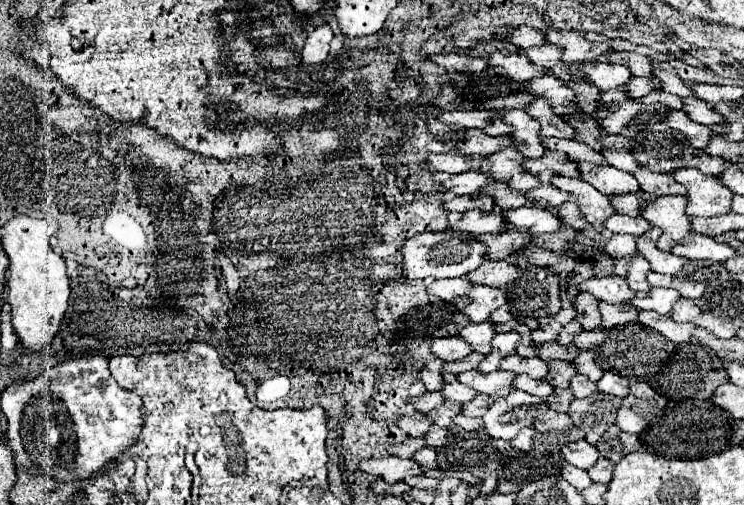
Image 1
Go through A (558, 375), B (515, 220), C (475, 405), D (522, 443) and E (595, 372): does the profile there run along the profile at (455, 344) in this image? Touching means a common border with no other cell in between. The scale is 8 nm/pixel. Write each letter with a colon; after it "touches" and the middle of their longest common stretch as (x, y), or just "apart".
A: apart
B: apart
C: apart
D: apart
E: apart

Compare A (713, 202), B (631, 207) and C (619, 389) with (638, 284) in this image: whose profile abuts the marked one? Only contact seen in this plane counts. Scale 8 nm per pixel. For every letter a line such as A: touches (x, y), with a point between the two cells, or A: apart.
A: apart
B: apart
C: apart

